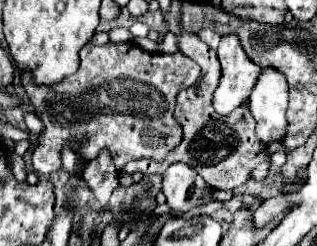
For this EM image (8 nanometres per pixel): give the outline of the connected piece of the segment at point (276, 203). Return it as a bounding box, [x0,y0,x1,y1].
[254,195,286,225]

